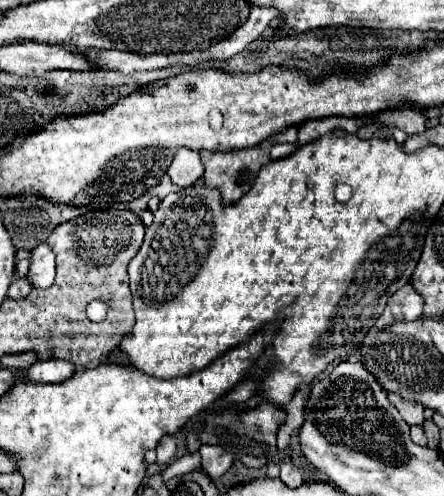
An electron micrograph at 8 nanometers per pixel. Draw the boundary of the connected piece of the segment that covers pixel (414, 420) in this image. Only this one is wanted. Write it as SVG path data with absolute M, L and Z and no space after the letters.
M389 394L389 400L399 408L403 420L409 424L409 426L419 426L425 422L425 416L423 416L423 404L417 404L417 402L411 402L411 400L405 400L403 396L399 394Z

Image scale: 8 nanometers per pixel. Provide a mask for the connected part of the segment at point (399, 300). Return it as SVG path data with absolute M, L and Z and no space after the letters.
M411 282L397 290L385 306L385 312L379 316L375 328L383 330L393 322L411 322L417 320L423 312L423 298L413 290Z

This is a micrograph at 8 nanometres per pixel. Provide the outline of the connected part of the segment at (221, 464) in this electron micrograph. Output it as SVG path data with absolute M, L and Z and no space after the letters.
M203 444L199 452L203 458L203 470L215 480L219 480L231 468L231 464L235 460L235 456L227 454L221 446L205 446Z

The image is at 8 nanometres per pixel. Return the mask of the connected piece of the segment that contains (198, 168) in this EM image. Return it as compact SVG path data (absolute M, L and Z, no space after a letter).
M179 148L179 152L175 154L175 158L167 170L167 174L173 180L173 184L177 184L179 188L193 186L203 176L203 164L201 164L199 152Z

